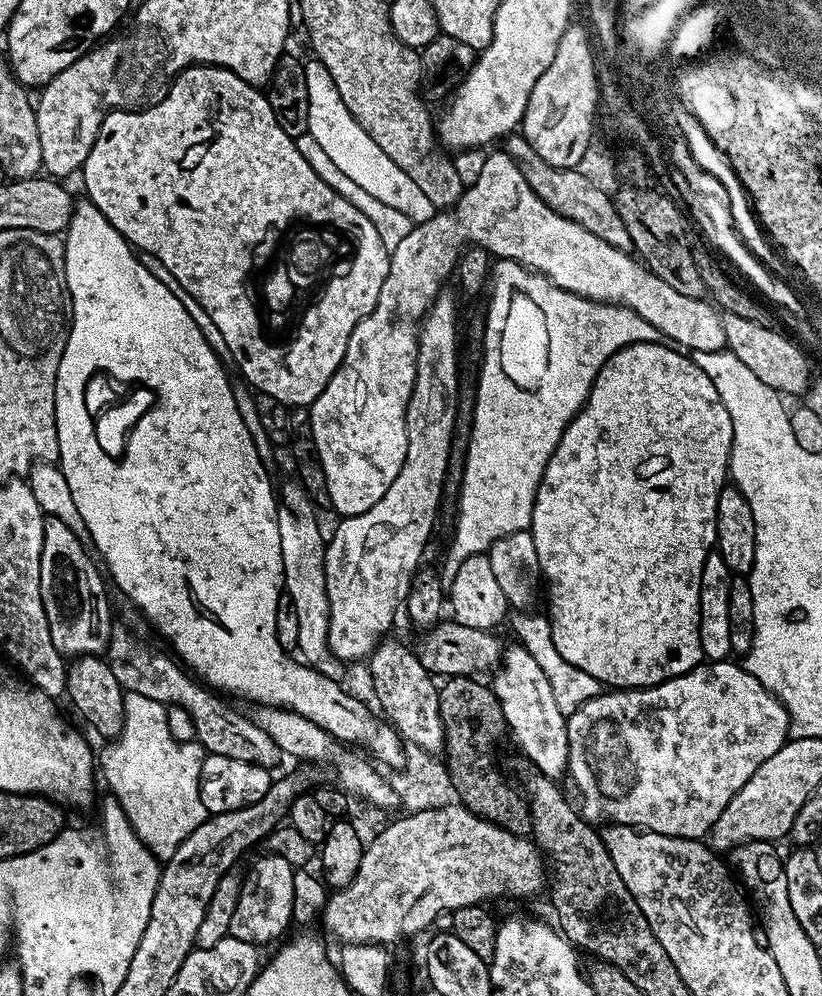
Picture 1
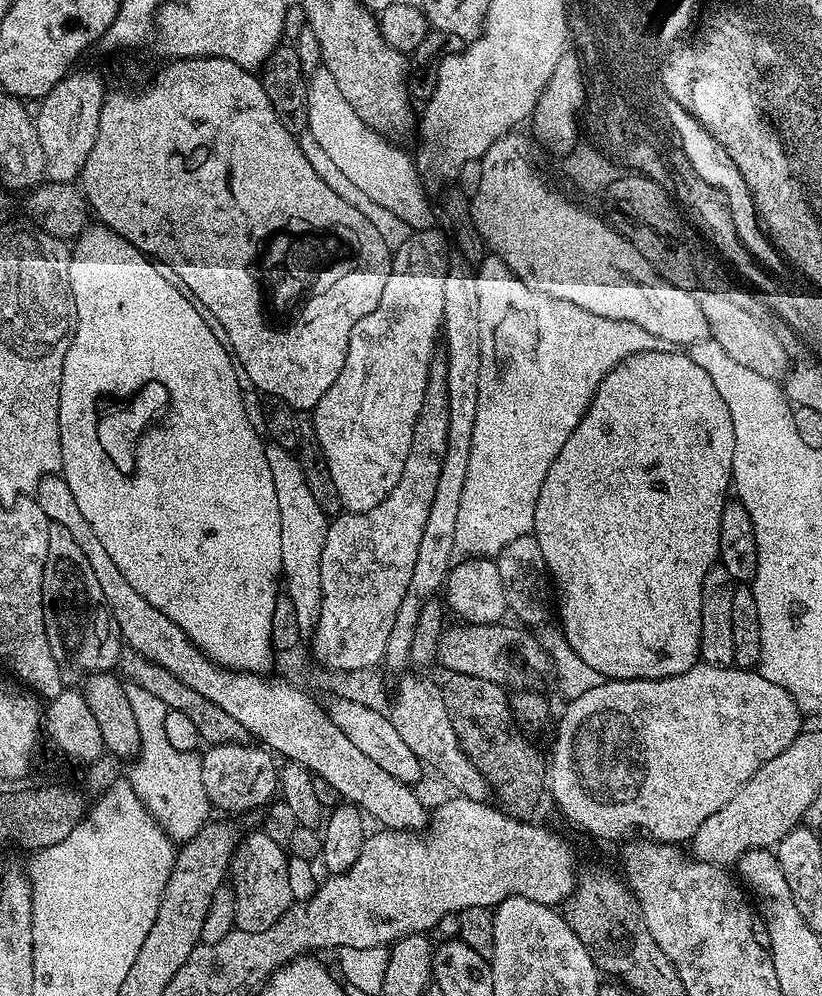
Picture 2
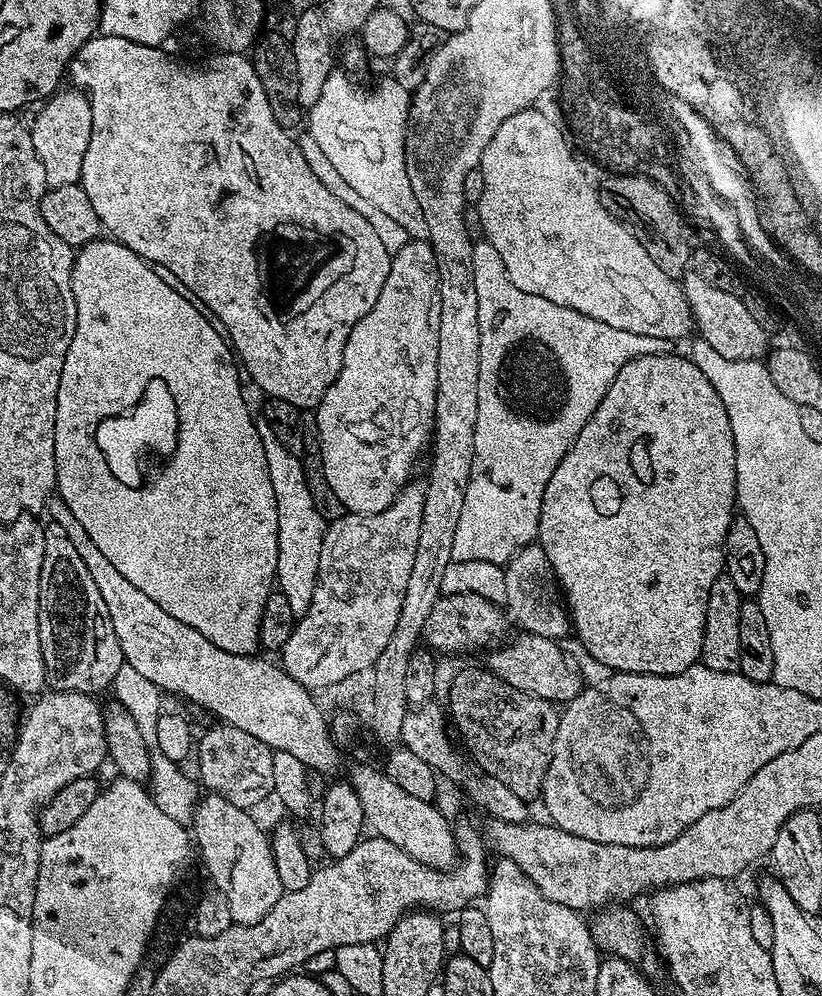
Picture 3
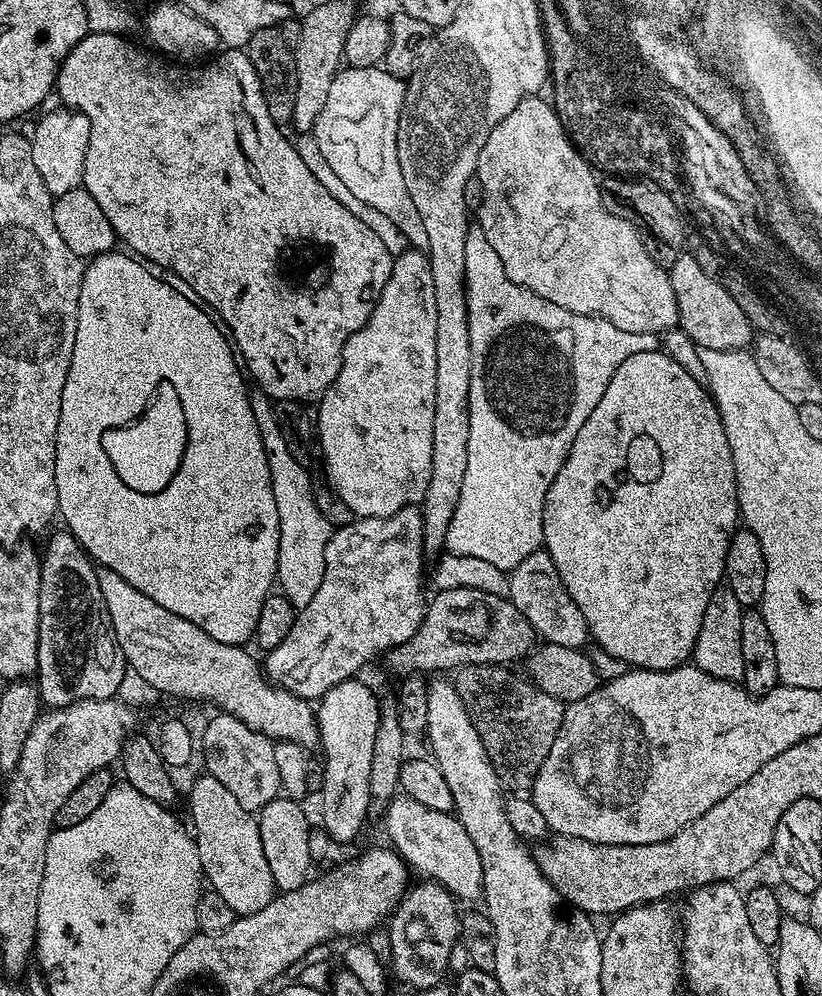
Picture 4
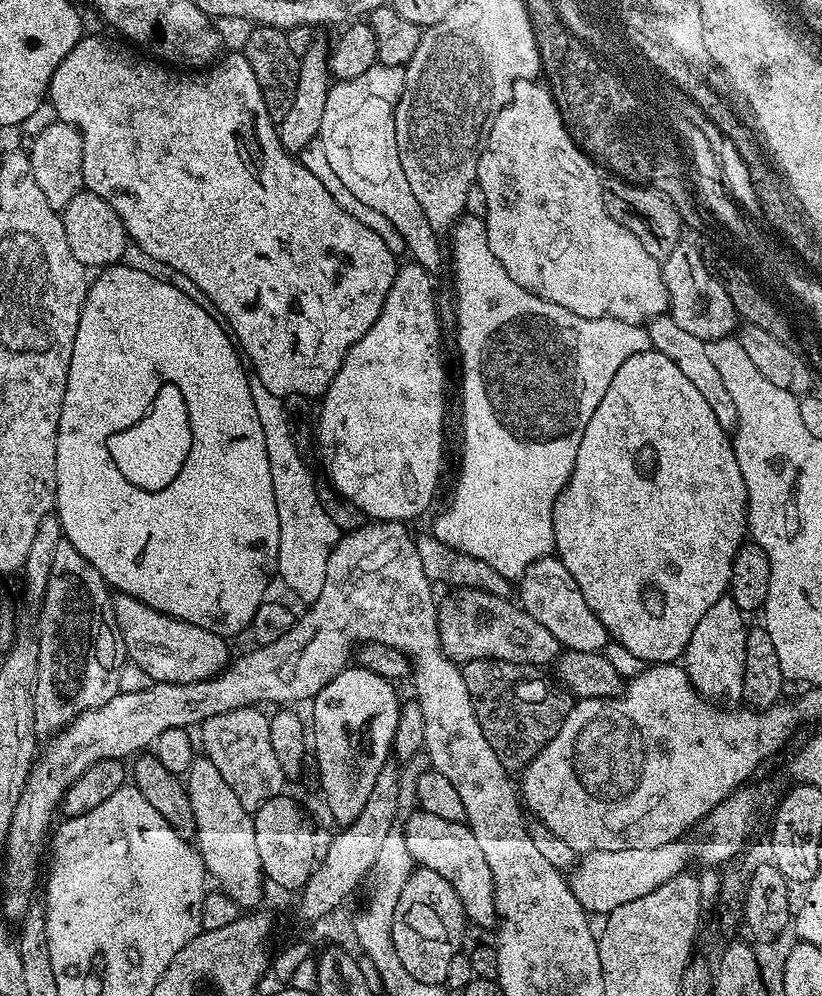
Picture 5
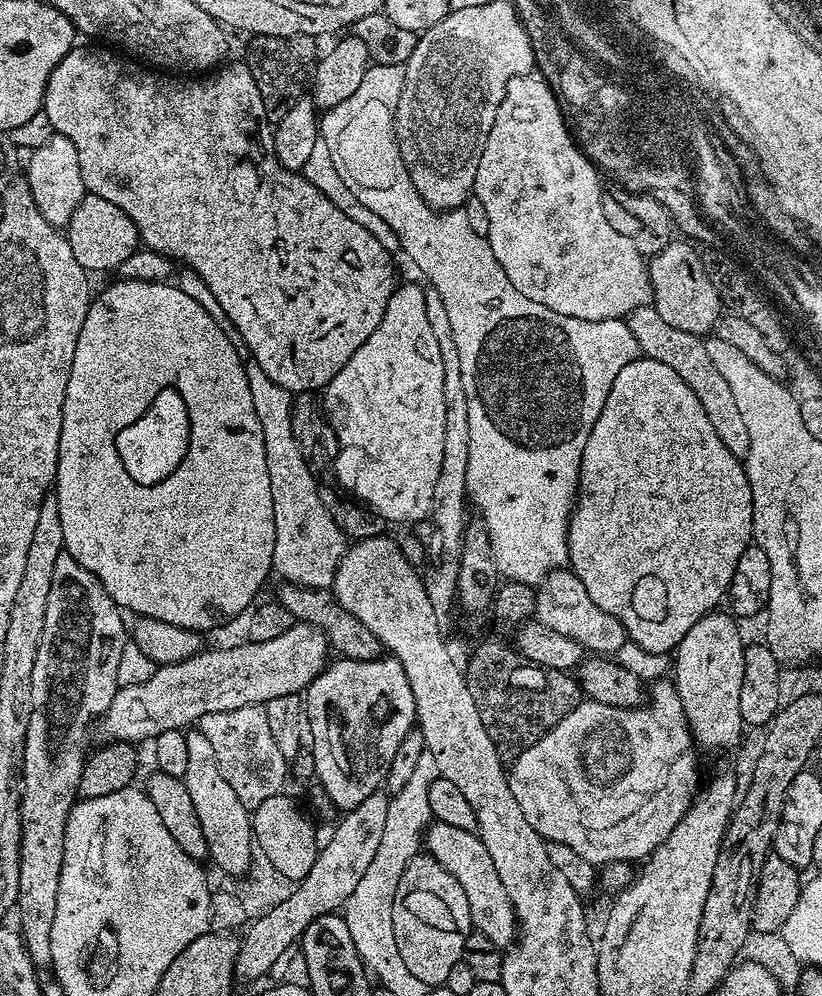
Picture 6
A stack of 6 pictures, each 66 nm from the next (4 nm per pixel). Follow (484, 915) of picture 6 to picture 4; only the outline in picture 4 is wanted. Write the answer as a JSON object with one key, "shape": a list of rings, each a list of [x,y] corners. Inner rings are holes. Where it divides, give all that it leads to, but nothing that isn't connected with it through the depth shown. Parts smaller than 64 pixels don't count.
{"shape":[[[403,794],[393,796],[383,812],[384,828],[388,831],[387,843],[413,873],[421,872],[424,875],[421,877],[441,884],[457,901],[481,899],[484,891],[482,858],[478,858],[478,850],[474,842],[470,842],[470,834],[466,834],[462,822],[452,812],[430,810],[430,806],[422,806],[422,802],[414,802],[414,798]]]}

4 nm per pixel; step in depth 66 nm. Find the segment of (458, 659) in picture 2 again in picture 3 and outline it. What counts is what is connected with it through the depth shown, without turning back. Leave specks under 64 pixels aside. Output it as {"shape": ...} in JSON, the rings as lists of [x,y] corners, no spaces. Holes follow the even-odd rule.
{"shape":[[[521,631],[519,635],[513,635],[507,642],[487,653],[488,671],[502,678],[508,688],[531,692],[533,696],[550,700],[557,706],[563,706],[573,700],[582,691],[582,681],[565,655],[563,647],[557,641],[542,638],[538,634]]]}

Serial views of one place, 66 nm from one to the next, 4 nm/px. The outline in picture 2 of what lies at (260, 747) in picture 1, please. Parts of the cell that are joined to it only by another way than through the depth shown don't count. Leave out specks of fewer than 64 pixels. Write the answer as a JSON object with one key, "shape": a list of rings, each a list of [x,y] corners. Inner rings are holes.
{"shape":[[[131,650],[123,651],[120,659],[117,660],[116,668],[125,681],[141,686],[165,702],[169,711],[177,712],[188,718],[194,730],[198,730],[200,739],[205,745],[242,744],[249,739],[247,730],[234,718],[231,718],[226,710],[214,705],[214,702],[210,702],[209,699],[203,698],[202,694],[186,686],[184,682],[174,677],[174,674],[170,674],[164,667],[149,662],[144,656],[139,656]]]}

